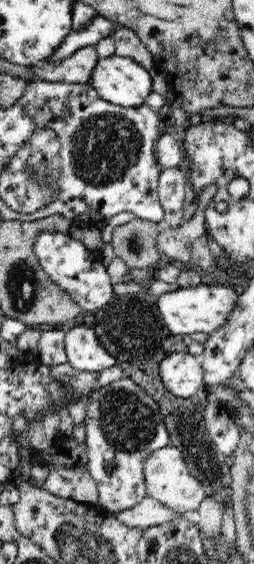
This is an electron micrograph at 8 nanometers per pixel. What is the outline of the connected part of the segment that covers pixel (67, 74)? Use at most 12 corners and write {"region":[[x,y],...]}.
{"region":[[94,46],[57,64],[32,66],[48,82],[87,83],[100,58]]}

